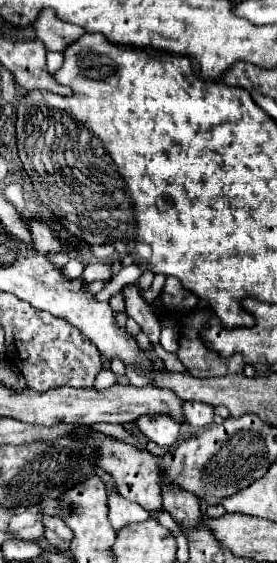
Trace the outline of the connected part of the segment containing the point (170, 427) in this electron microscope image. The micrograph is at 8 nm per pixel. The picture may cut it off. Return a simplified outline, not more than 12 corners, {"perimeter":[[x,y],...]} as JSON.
{"perimeter":[[142,415],[142,435],[162,447],[172,447],[180,425],[166,415]]}

